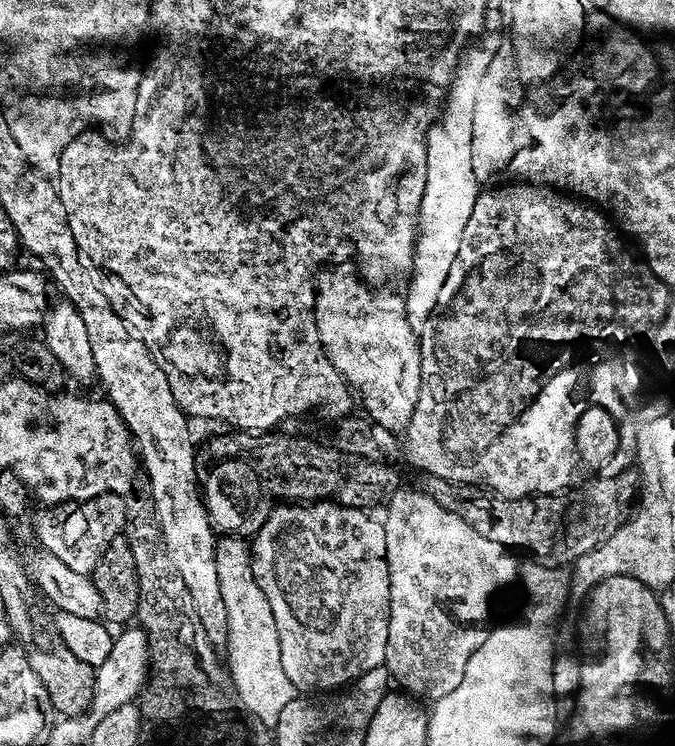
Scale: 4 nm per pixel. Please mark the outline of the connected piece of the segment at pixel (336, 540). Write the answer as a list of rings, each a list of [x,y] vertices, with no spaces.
[[[333,500],[313,501],[311,503],[278,504],[265,517],[263,525],[253,535],[250,542],[250,564],[254,580],[264,592],[270,603],[274,623],[280,642],[282,667],[293,686],[302,694],[324,694],[355,683],[362,674],[383,667],[386,661],[388,630],[390,620],[390,580],[387,562],[386,534],[383,523],[374,519],[369,511],[363,508],[347,507]]]

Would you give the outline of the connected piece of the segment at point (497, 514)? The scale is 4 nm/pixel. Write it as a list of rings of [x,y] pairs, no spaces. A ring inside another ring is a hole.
[[[632,467],[614,474],[614,478],[590,480],[567,494],[535,496],[500,496],[479,484],[450,482],[450,478],[427,474],[419,478],[421,491],[436,499],[445,510],[458,514],[483,537],[509,550],[521,548],[524,552],[532,552],[531,559],[545,566],[575,565],[577,560],[609,540],[633,515],[642,488],[641,476],[632,476]]]

